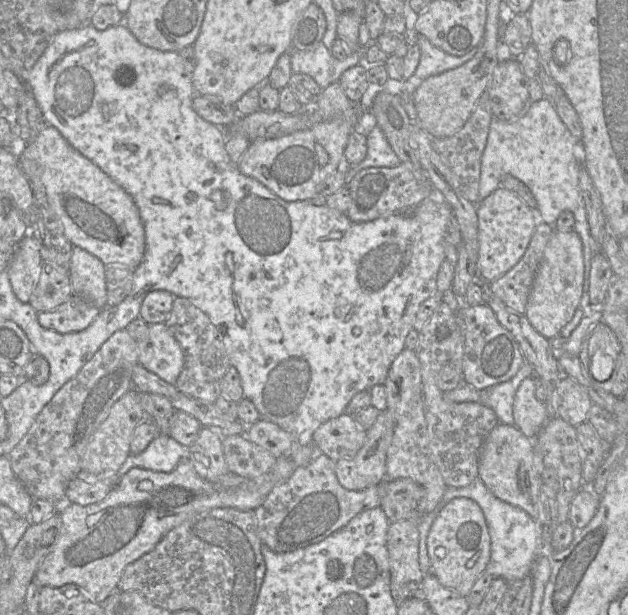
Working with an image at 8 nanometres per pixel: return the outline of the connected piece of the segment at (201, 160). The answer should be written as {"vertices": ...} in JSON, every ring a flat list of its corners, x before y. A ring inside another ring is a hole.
{"vertices":[[86,23,74,29,59,31,54,36,43,54,33,65,33,67,28,72,19,72,19,75,17,76,19,76,31,90,31,93,43,114,46,123,51,125,52,127,55,127,74,149,76,149,83,156,91,160,103,172,110,176,120,187,122,187,132,197,139,209,140,217,145,228,146,248,143,260,134,269,134,284,137,285,136,290,138,289,138,292,139,290,142,292,142,295,140,295,136,299,136,301,128,308,136,309,135,319,140,317,138,316,138,311,140,311,142,302,148,294,146,292,150,289,154,288,155,290,166,290,173,294,175,297,184,297,190,300,196,307,206,313,210,317,211,321,215,325,218,325,220,330,223,332,223,342,231,365,234,366,240,374,244,396,253,402,261,415,261,419,269,420,277,424,283,430,294,435,299,441,305,441,305,438,309,436,320,425,347,412,346,410,349,402,357,393,364,390,369,390,374,385,384,384,392,362,397,357,397,355,405,348,405,338,408,332,413,328,413,321,419,306,427,298,437,292,437,275,441,263,445,260,445,233,453,214,453,210,438,192,434,192,432,196,425,199,423,202,416,206,412,216,402,216,398,213,392,213,367,222,353,222,345,213,341,213,337,210,331,209,326,205,316,206,308,200,286,201,280,198,258,180,240,172,237,164,231,161,225,149,227,139,225,128,228,127,216,126,204,120,194,111,192,107,192,101,194,96,196,95,192,82,194,70,194,64,185,60,178,52,160,51,141,44,133,36,133,34,124,23,109,27,104,31,97,30,92,25,90,25,90,23]]}

